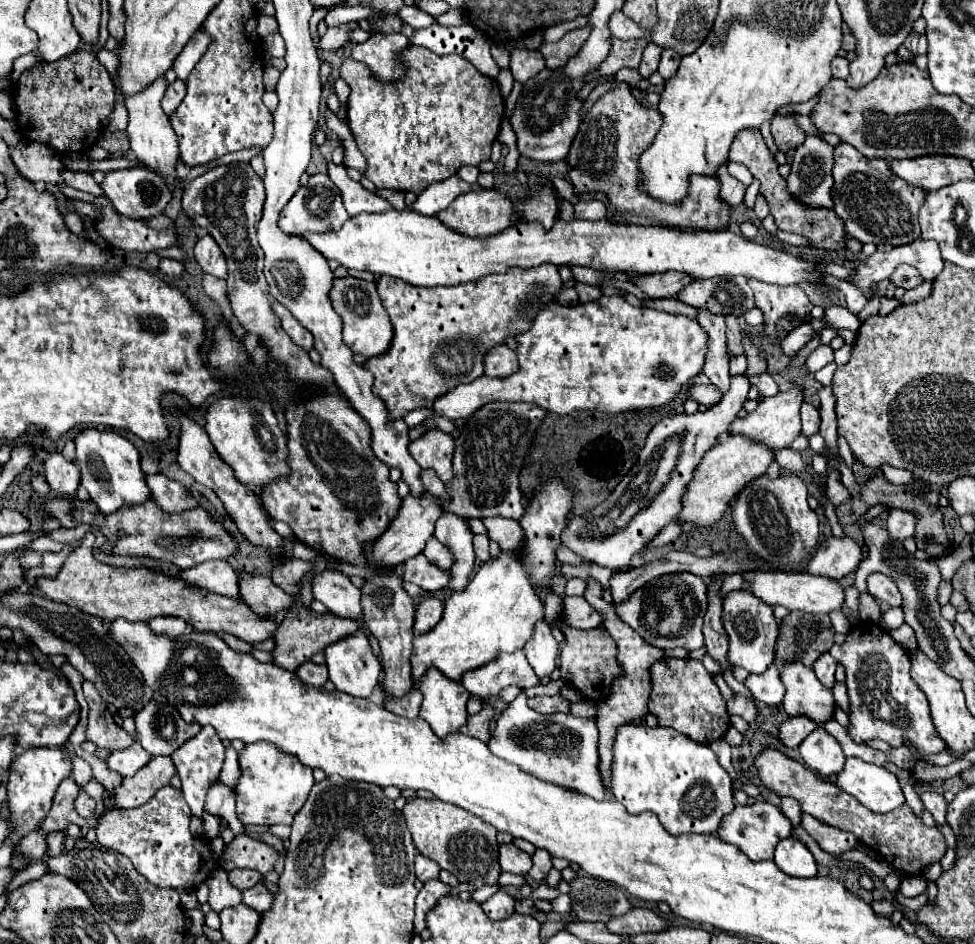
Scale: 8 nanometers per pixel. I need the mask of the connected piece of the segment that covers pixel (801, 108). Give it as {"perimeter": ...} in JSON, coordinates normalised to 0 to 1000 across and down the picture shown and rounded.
{"perimeter":[[[839,100],[833,105],[829,106],[828,108],[819,110],[810,110],[800,114],[797,118],[796,123],[806,123],[808,121],[816,121],[816,120],[829,123],[837,112],[837,109],[839,109]]]}

